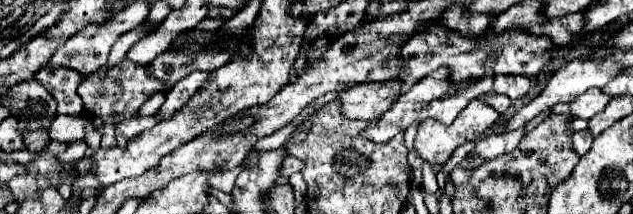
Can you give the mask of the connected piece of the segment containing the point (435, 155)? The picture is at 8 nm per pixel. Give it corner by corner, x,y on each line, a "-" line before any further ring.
474,99
474,101
454,119
452,125
444,125
444,123
440,123
440,121
436,121
436,119
426,119
426,121
422,121
422,125
420,125
420,129
418,129
418,135
416,135
416,141
414,141
414,149
420,153
420,157
422,157
424,161
428,161
428,163
432,163
432,165
436,165
436,163
438,163
438,165
444,165
444,163
452,157
452,153
454,153
456,147
464,145
466,141
476,139
476,137
482,135
488,127
492,127
498,119
500,119
500,113
498,113
498,111
494,111
494,109
492,109
490,105
486,105
484,101

